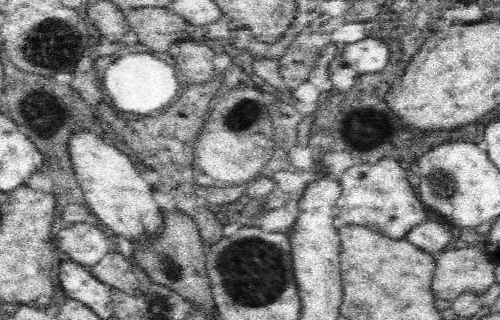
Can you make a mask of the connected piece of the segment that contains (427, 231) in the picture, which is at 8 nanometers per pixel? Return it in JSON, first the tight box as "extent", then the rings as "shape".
{"extent":[405,222,453,254],"shape":[[[423,222],[415,226],[405,239],[425,252],[437,254],[452,246],[453,234],[449,226],[437,222]]]}

